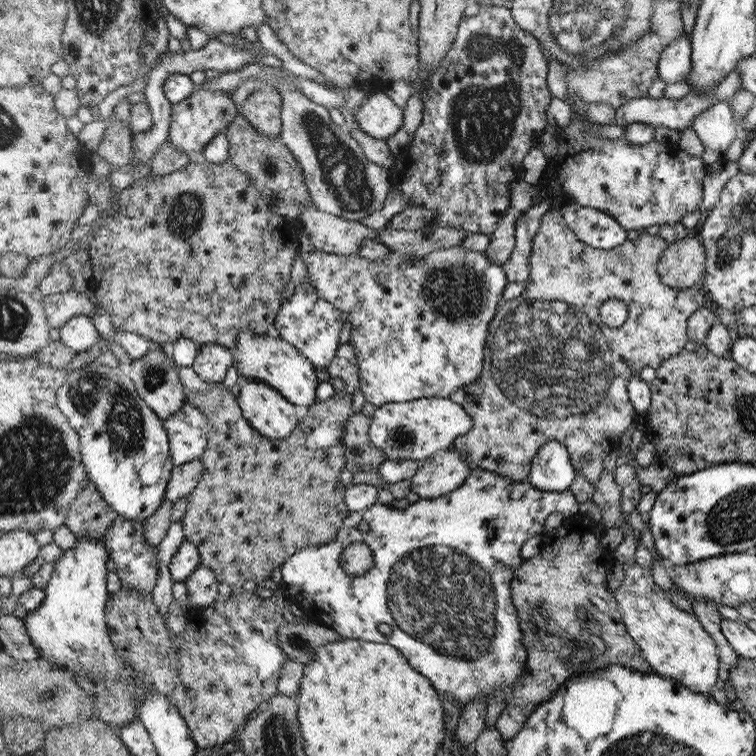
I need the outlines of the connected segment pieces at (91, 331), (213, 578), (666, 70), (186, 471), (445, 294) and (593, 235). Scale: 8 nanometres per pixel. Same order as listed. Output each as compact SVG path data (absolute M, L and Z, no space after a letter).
M78 315L60 329L62 341L75 351L86 352L100 342L102 334L88 315Z
M203 564L197 568L196 572L187 580L192 606L196 606L197 609L212 606L221 596L220 583L216 571L212 570L210 566Z
M683 34L667 46L660 59L660 78L666 84L685 84L691 68L691 35Z
M203 458L188 464L177 465L168 487L167 498L178 503L180 500L190 497L203 483L205 474L206 466L204 466Z
M454 245L453 247L440 248L434 250L424 258L408 259L406 255L390 249L386 259L370 260L362 258L360 255L336 255L326 251L316 251L299 254L306 264L308 278L312 286L316 286L316 293L323 300L326 300L333 308L340 309L340 316L344 318L344 323L350 324L351 340L356 357L358 360L358 372L360 374L359 388L366 398L365 402L370 402L374 406L382 406L386 403L408 402L411 400L427 398L449 398L452 392L474 384L482 375L484 367L484 358L486 356L486 346L488 334L488 324L492 322L496 309L502 306L504 288L508 284L508 276L504 273L502 265L496 265L490 261L490 257L484 251L470 251L464 245Z
M578 204L559 209L575 236L594 248L610 250L626 242L626 230L622 230L619 222L604 211Z

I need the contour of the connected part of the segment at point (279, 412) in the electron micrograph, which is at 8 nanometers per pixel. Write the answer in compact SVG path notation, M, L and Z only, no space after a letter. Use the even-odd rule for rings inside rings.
M242 378L239 385L239 407L252 427L267 440L290 437L299 426L295 405L264 381Z

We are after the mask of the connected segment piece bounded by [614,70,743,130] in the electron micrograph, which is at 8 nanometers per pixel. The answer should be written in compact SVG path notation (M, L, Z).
M734 70L718 84L716 90L712 92L702 92L702 94L694 94L694 92L688 92L680 100L672 100L669 98L651 98L651 97L636 97L631 100L630 103L623 104L620 108L617 108L616 115L614 116L614 122L618 126L626 126L636 122L644 122L644 124L652 124L653 126L664 126L672 129L683 129L691 126L694 117L702 111L708 109L708 107L718 103L718 101L728 101L732 99L732 95L736 91L742 89L742 80L740 80L740 74Z

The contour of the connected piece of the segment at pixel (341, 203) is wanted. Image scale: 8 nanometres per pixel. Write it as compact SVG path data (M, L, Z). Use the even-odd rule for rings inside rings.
M252 63L244 66L242 70L230 71L206 82L200 87L224 91L233 94L242 79L248 77L266 77L269 86L274 86L282 95L282 132L280 138L287 145L295 160L302 168L302 174L307 186L307 194L314 205L318 206L318 194L326 190L328 183L328 194L326 198L326 212L336 214L340 218L348 218L350 221L358 220L380 210L384 207L387 193L391 191L392 180L390 170L383 168L375 162L370 161L365 155L360 144L354 140L345 127L336 125L330 119L329 109L321 104L312 102L304 94L300 94L298 86L294 84L294 74L286 78L286 71L282 68L272 67L260 63Z

